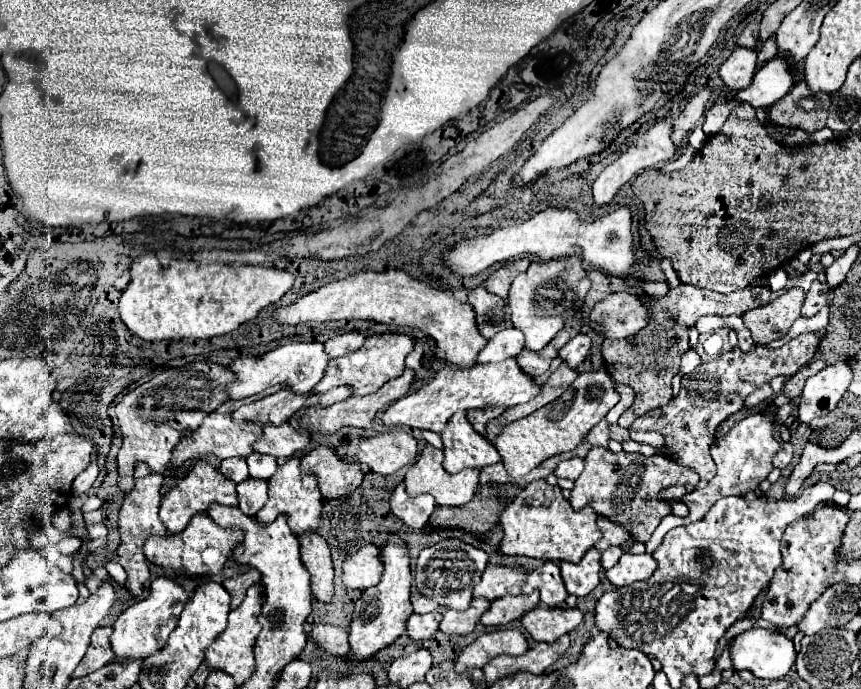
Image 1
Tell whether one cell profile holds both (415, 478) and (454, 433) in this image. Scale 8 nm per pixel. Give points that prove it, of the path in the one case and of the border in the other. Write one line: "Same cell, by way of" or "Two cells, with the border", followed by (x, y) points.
Two cells, with the border (441, 448), (444, 452), (444, 460), (442, 465), (443, 468), (449, 474), (458, 474), (459, 472), (462, 472), (465, 468), (479, 469)

